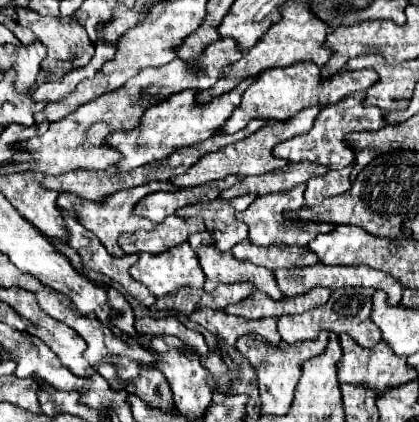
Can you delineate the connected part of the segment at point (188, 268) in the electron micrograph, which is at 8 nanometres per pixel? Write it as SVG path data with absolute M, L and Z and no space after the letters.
M189 243L171 247L161 255L139 253L139 261L131 267L131 277L143 283L155 297L187 285L203 287L205 283L205 273Z

